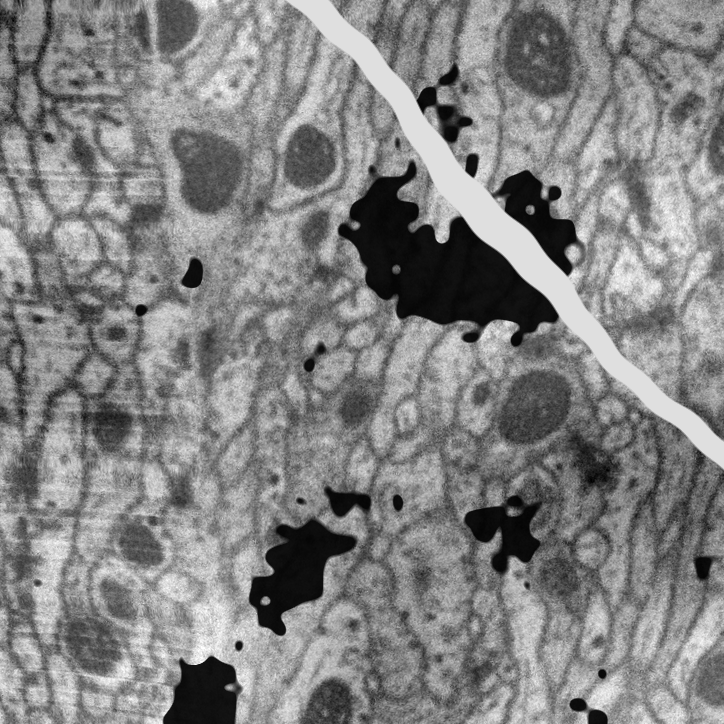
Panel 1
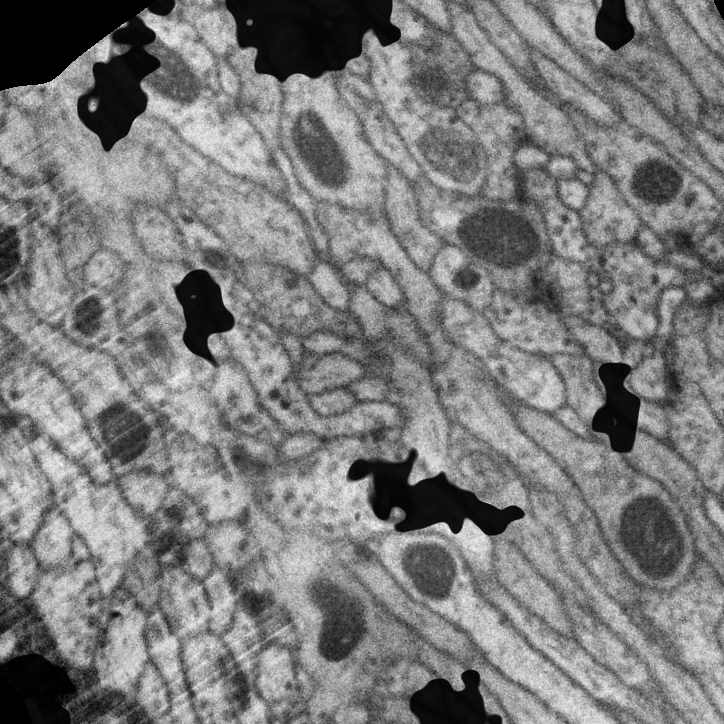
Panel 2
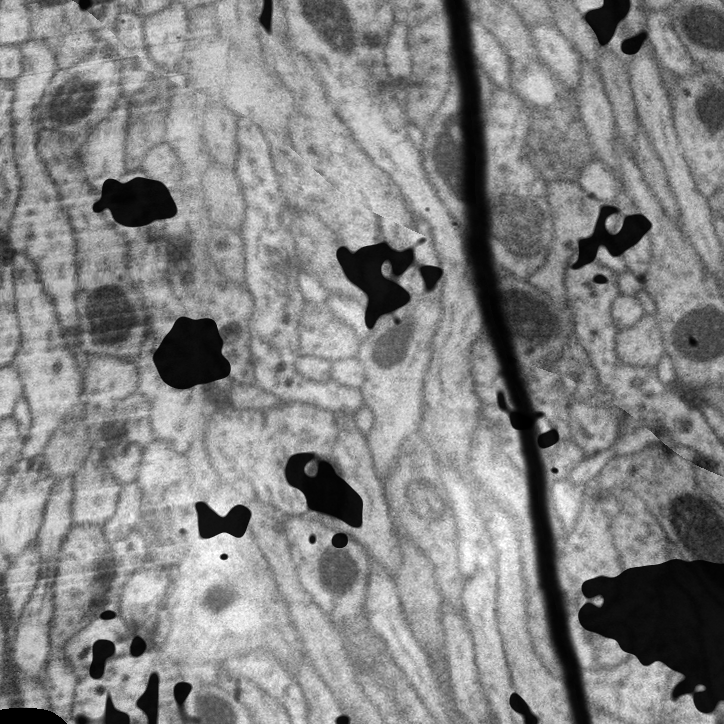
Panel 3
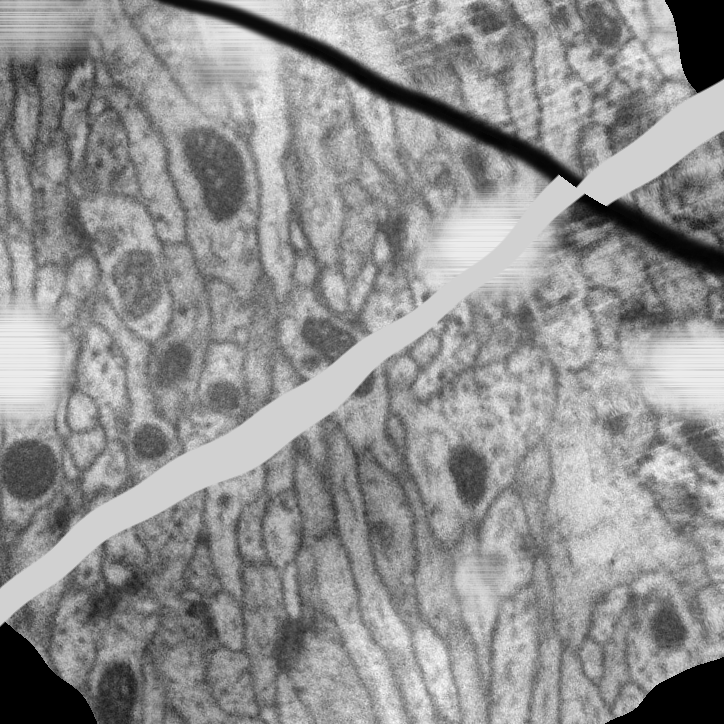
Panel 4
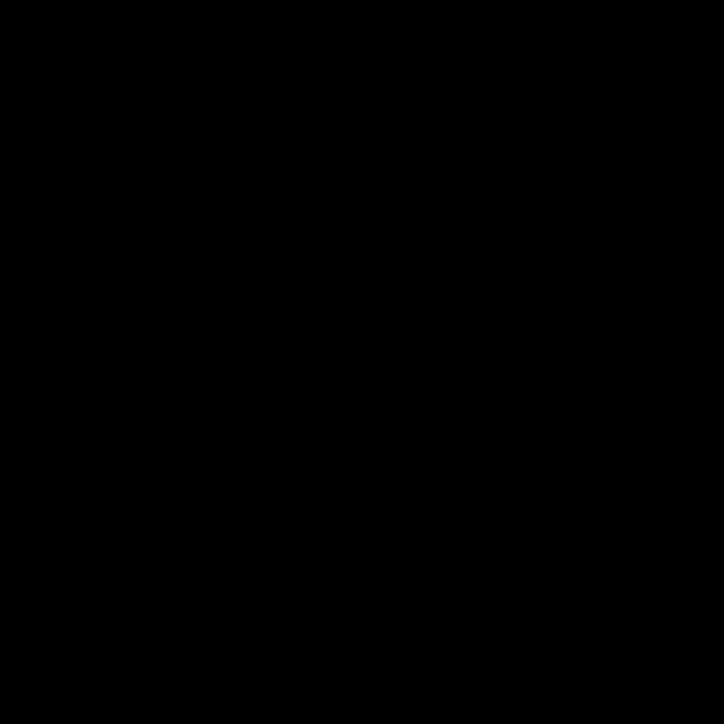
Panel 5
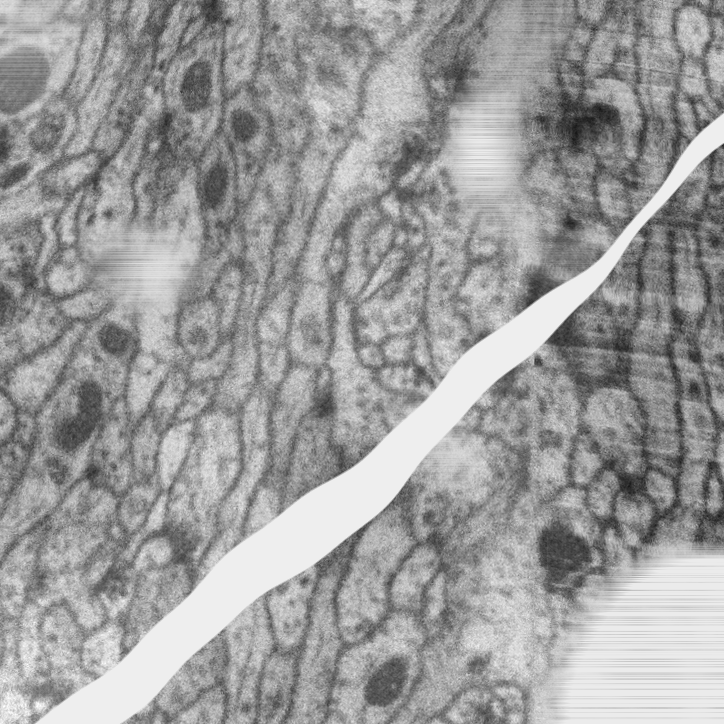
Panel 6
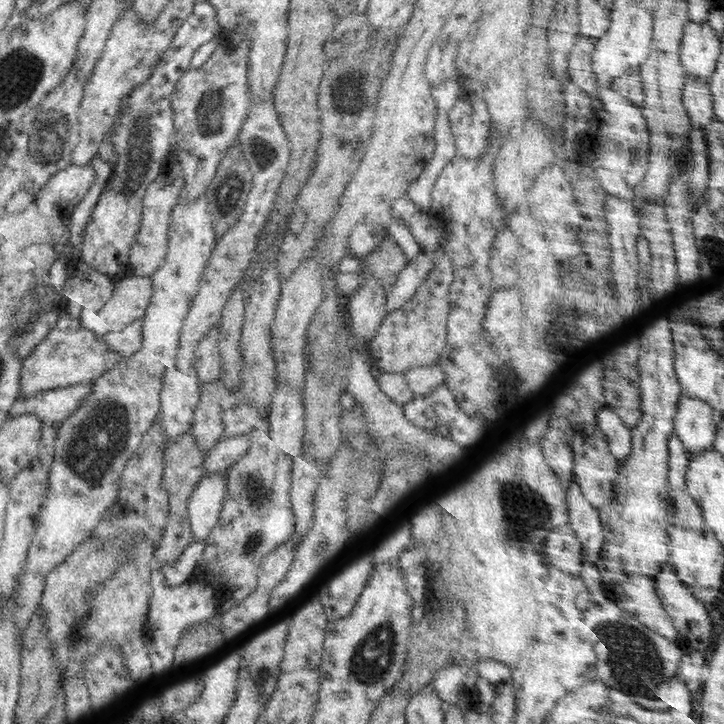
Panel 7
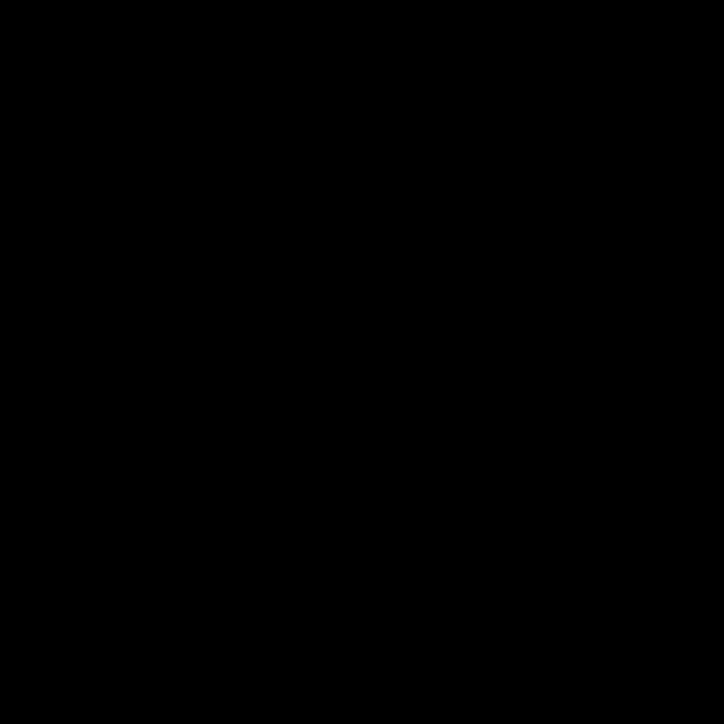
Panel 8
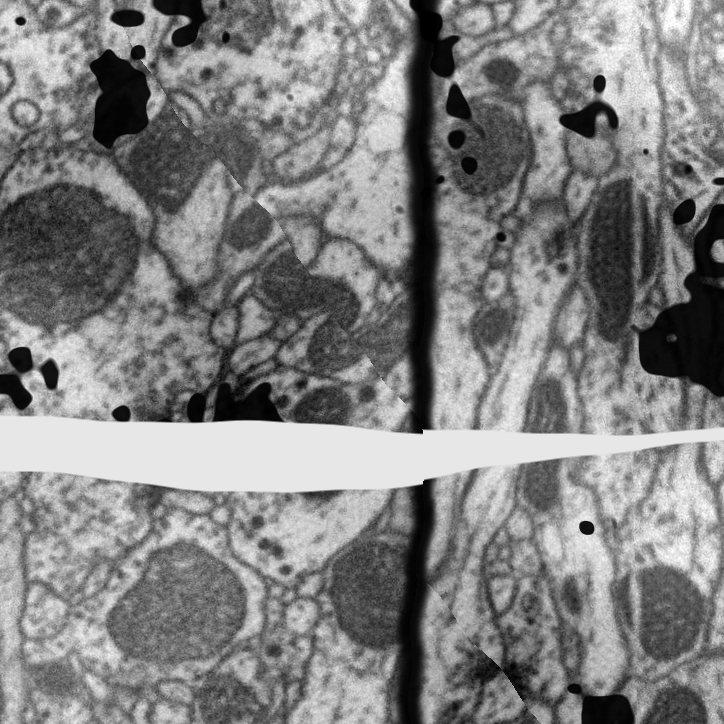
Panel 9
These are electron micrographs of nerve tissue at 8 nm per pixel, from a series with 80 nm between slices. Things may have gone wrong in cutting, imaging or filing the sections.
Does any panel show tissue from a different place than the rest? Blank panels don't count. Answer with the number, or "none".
9

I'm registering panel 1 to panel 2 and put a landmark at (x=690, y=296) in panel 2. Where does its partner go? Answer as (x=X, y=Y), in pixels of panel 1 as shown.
(x=688, y=249)

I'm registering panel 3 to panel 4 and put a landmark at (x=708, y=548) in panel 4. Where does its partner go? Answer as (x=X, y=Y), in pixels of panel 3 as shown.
(x=140, y=674)

